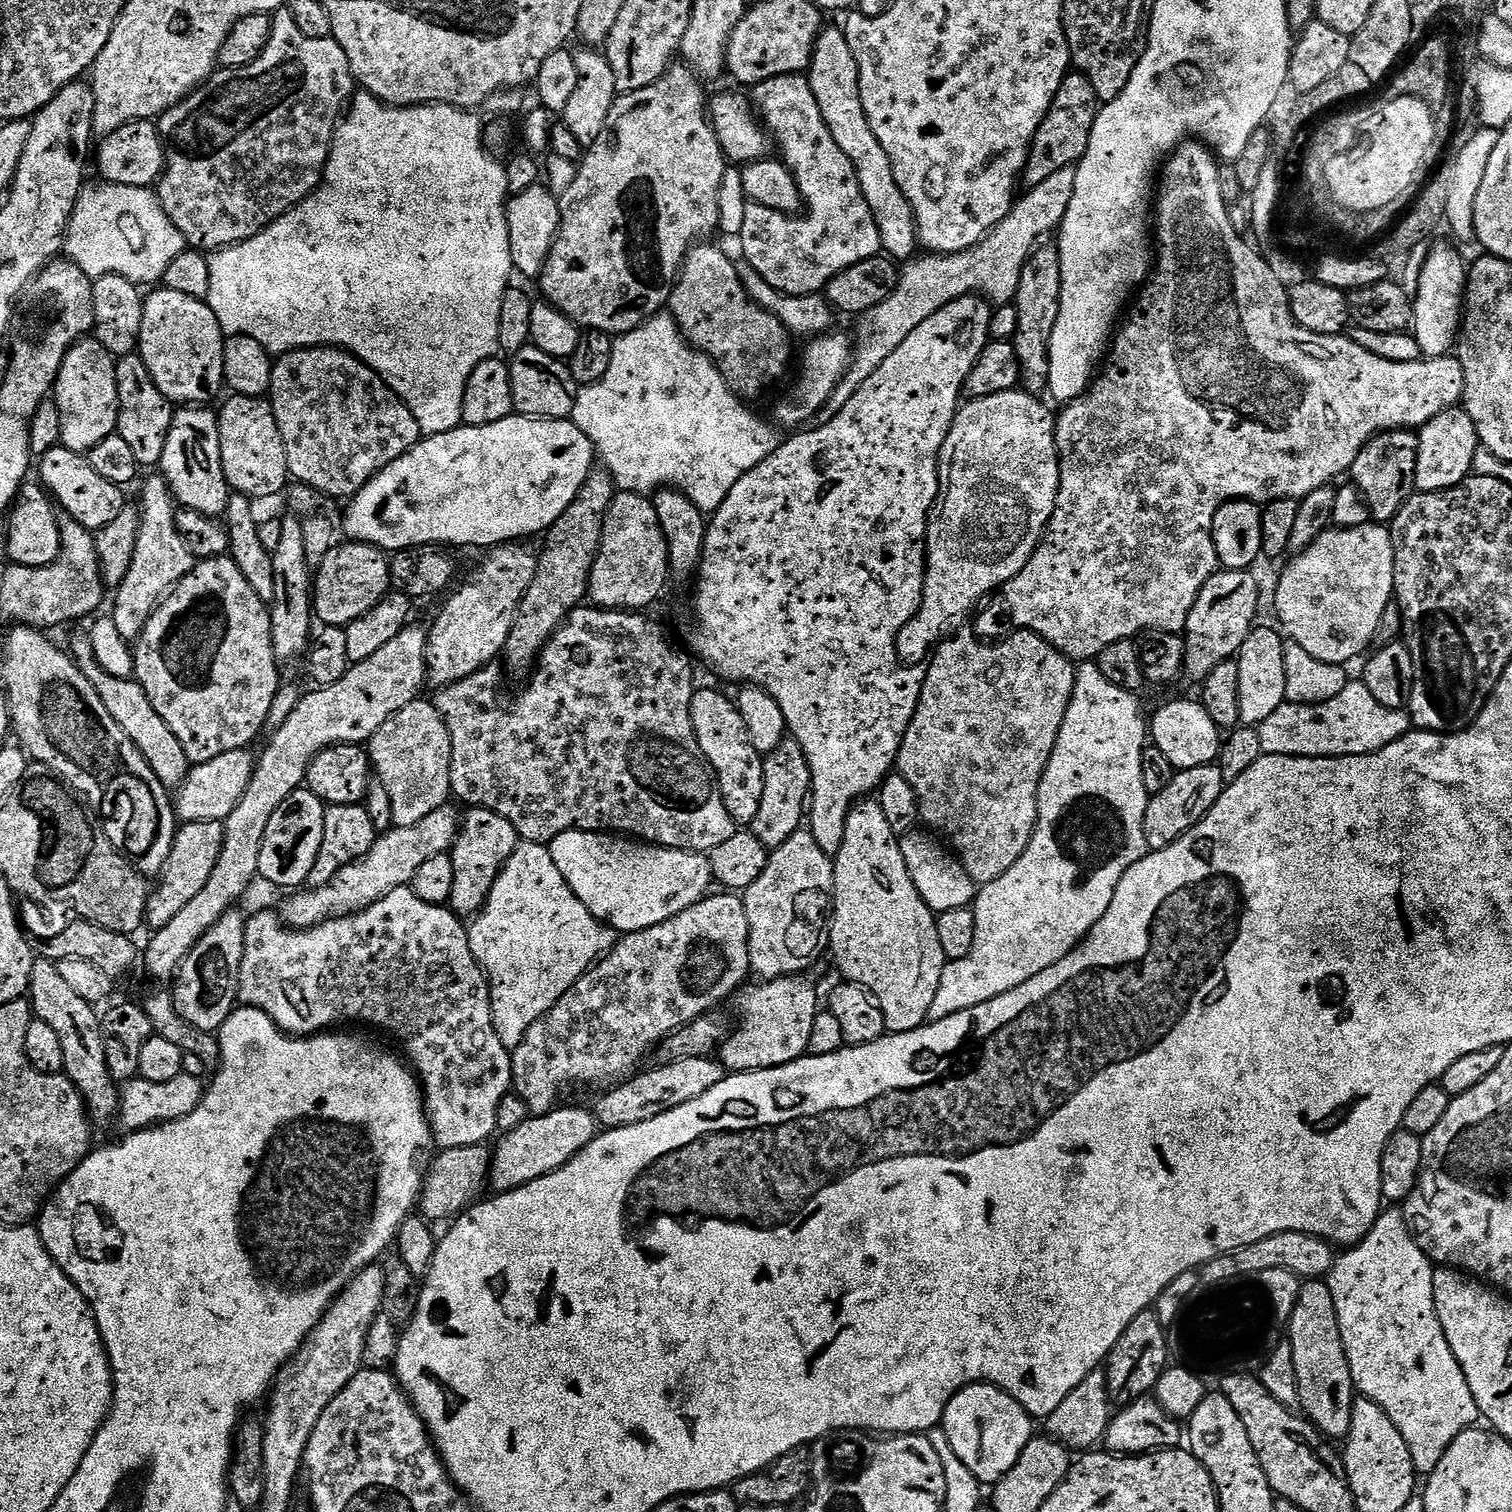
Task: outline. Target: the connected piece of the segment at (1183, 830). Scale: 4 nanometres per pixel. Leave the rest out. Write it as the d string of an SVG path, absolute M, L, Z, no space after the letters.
M1219 763L1194 766L1194 770L1177 771L1170 786L1166 786L1166 790L1162 790L1162 794L1151 797L1146 806L1144 833L1149 849L1157 852L1174 842L1178 842L1178 838L1187 834L1210 811L1214 802L1218 802L1225 787L1226 782L1222 778Z

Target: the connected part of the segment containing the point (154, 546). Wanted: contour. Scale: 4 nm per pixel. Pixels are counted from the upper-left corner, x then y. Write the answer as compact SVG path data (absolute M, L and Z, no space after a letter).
M152 474L148 481L144 484L144 493L140 496L138 507L140 509L140 529L138 530L138 546L134 546L134 562L130 562L130 570L126 573L126 579L123 580L122 586L115 589L114 596L116 601L112 604L112 612L110 618L114 622L114 626L118 626L118 634L122 634L122 638L126 638L130 642L140 639L142 630L146 626L146 622L154 614L154 610L158 607L161 600L172 591L172 587L176 585L182 578L186 578L186 574L190 574L190 570L198 563L188 543L184 541L184 535L178 530L176 525L176 497L172 494L172 488L168 485L168 481L163 475Z

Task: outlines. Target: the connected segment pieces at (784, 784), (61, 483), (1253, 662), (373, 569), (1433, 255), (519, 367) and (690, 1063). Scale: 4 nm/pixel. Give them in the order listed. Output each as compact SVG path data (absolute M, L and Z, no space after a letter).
M786 738L774 750L764 756L764 781L762 782L762 802L758 814L750 826L751 834L767 850L782 846L786 838L801 831L806 820L806 805L812 791L812 775L806 762L802 746L791 738Z
M57 446L45 456L39 457L38 464L40 464L39 483L58 505L59 511L65 516L74 518L78 526L86 526L93 534L102 530L102 526L107 526L126 507L125 489L100 477L95 472L94 466L90 466L87 455Z
M1262 625L1253 627L1236 655L1238 666L1238 706L1239 718L1247 727L1257 727L1285 703L1285 639L1277 629Z
M341 543L334 550L330 550L330 554L326 554L322 566L315 569L314 591L312 593L315 619L321 625L345 627L350 622L365 616L374 606L378 606L378 602L382 602L382 598L388 595L391 588L392 566L384 549L376 548L373 544Z
M1436 242L1431 245L1431 252L1422 266L1421 280L1417 283L1414 297L1414 335L1421 353L1428 358L1449 355L1457 347L1462 327L1468 268L1466 260L1464 264L1460 257L1461 249L1448 244Z
M529 346L518 350L508 364L512 407L521 416L533 416L535 420L566 420L571 417L574 402L581 385L574 382L567 363L558 357L551 357L542 350Z
M704 1057L669 1060L652 1068L649 1072L637 1071L630 1080L615 1088L607 1089L604 1096L594 1107L597 1125L601 1129L634 1126L638 1122L646 1122L650 1118L658 1118L658 1114L666 1114L666 1110L674 1110L674 1106L682 1106L682 1102L694 1102L694 1098L702 1098L710 1086L718 1086L726 1075L726 1069L719 1059Z

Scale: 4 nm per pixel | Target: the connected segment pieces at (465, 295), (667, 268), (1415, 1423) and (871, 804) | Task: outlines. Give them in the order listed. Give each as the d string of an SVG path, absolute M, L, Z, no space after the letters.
M363 90L357 91L350 101L346 115L341 119L332 149L324 167L324 179L298 206L294 206L282 218L266 226L254 238L222 248L208 256L210 289L206 302L229 336L254 338L266 346L273 357L285 356L299 348L343 348L352 353L370 370L374 370L402 398L402 402L414 414L425 437L446 434L461 427L462 398L466 394L466 382L470 374L478 370L482 362L493 359L500 352L498 342L498 318L502 314L502 298L510 287L508 279L514 276L510 258L510 230L506 226L506 210L510 199L507 190L507 170L497 157L484 147L484 124L472 110L455 108L453 104L416 104L412 108L393 108L390 104Z
M676 62L658 82L642 90L617 95L598 142L587 145L578 164L577 178L570 190L560 197L560 229L548 255L546 266L538 277L538 284L544 291L543 299L568 316L581 329L590 332L607 332L609 336L615 338L623 332L641 328L652 316L663 313L668 308L668 299L672 297L672 287L676 285L676 279L680 276L680 267L684 265L684 260L688 257L689 247L711 237L708 235L719 229L718 194L722 190L726 157L720 148L720 139L716 136L716 130L712 127L710 100L707 95L704 97L704 88L706 88L705 81L701 80L687 64Z
M1400 1210L1381 1211L1371 1230L1358 1243L1341 1252L1344 1253L1341 1256L1339 1253L1335 1257L1332 1270L1326 1277L1326 1283L1330 1294L1334 1294L1334 1310L1338 1314L1338 1330L1342 1330L1342 1346L1346 1350L1346 1358L1350 1362L1352 1383L1363 1399L1373 1400L1375 1404L1382 1406L1382 1410L1386 1410L1390 1422L1394 1422L1394 1426L1398 1426L1398 1434L1402 1434L1402 1438L1406 1438L1406 1446L1410 1446L1410 1458L1414 1458L1417 1473L1430 1473L1434 1470L1434 1466L1438 1466L1438 1462L1442 1462L1442 1454L1450 1446L1450 1442L1454 1442L1454 1438L1458 1438L1458 1434L1462 1434L1466 1429L1473 1427L1481 1419L1478 1402L1474 1402L1474 1394L1470 1394L1466 1374L1462 1374L1462 1366L1458 1366L1458 1358L1454 1358L1454 1350L1450 1350L1450 1342L1446 1342L1442 1322L1436 1313L1434 1306L1434 1274L1436 1268L1432 1261L1428 1259L1428 1255L1414 1242L1414 1238L1404 1221L1403 1211Z
M865 798L852 805L852 812L846 818L846 834L842 834L842 850L834 857L832 866L832 902L830 905L830 927L828 930L828 943L830 956L836 959L836 968L841 972L845 981L858 984L865 988L869 996L876 1001L876 1005L882 1010L885 1029L889 1033L909 1032L915 1028L923 1028L930 1006L934 1002L934 994L938 994L944 965L946 963L942 954L942 946L938 942L938 926L936 925L937 913L926 906L926 902L918 894L914 882L910 878L910 870L906 870L906 858L902 858L900 849L900 837L894 830L890 830L890 822L886 822L886 814L882 814L882 806L879 799Z

